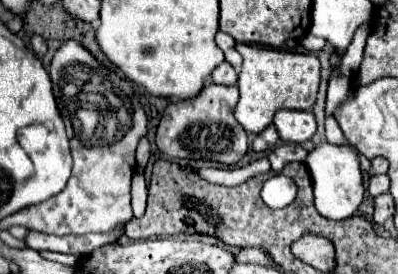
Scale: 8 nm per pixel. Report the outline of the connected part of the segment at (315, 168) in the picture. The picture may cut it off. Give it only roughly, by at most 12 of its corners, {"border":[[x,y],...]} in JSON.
{"border":[[355,147],[307,155],[317,211],[341,221],[365,193]]}

